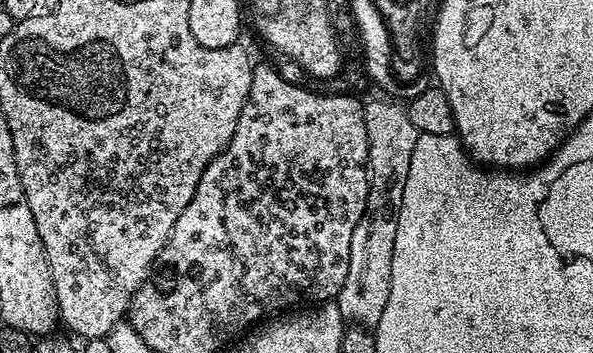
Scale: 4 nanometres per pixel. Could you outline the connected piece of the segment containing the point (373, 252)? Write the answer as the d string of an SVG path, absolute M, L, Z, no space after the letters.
M391 98L366 101L363 109L367 141L371 149L367 155L369 161L369 179L371 185L367 191L367 209L359 219L357 230L353 230L353 242L349 250L349 274L345 274L345 286L341 286L337 303L344 321L355 326L375 326L382 321L385 314L385 302L389 302L389 286L391 285L391 259L393 258L393 238L397 234L399 224L399 207L401 194L405 194L405 178L409 178L409 162L413 158L415 143L419 132L409 122L409 114L402 103Z

